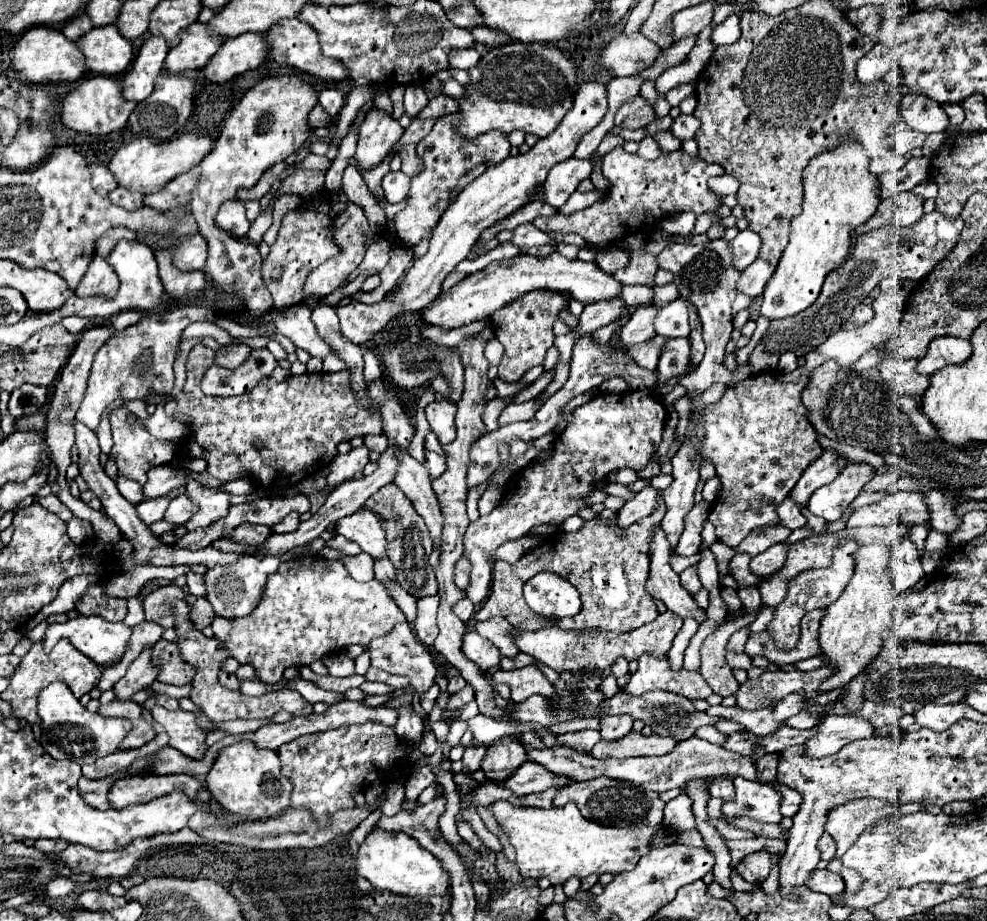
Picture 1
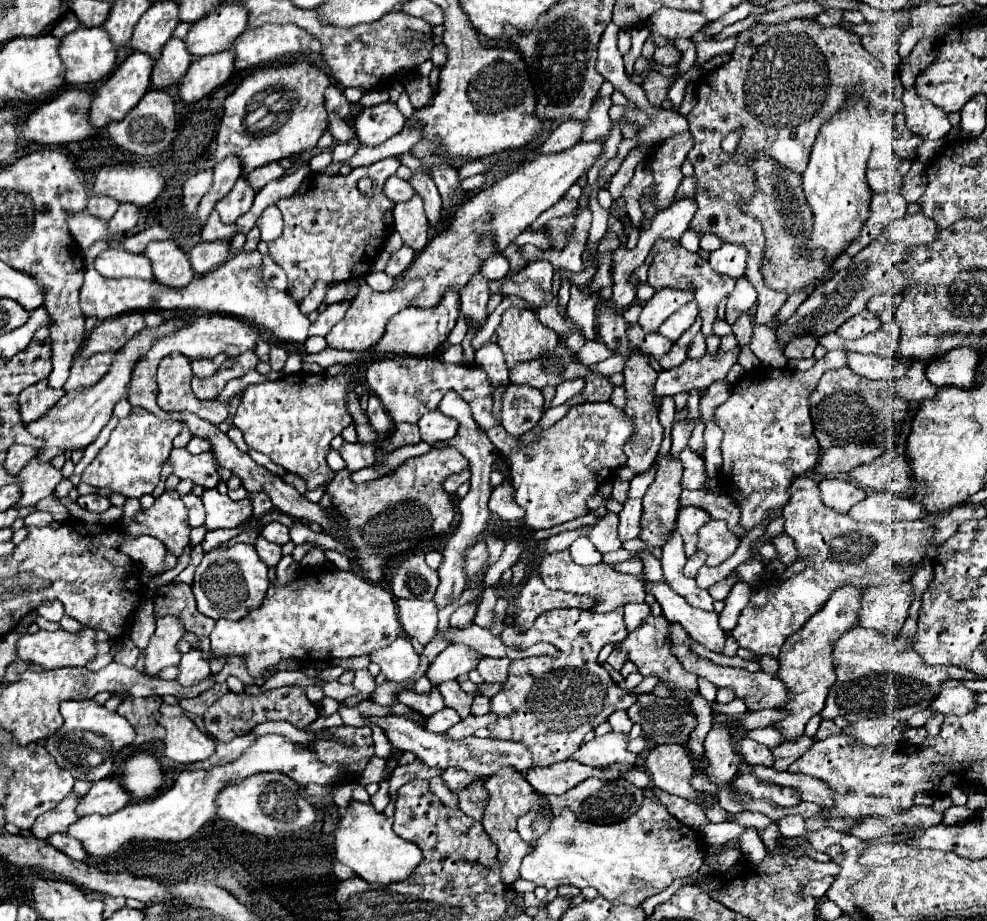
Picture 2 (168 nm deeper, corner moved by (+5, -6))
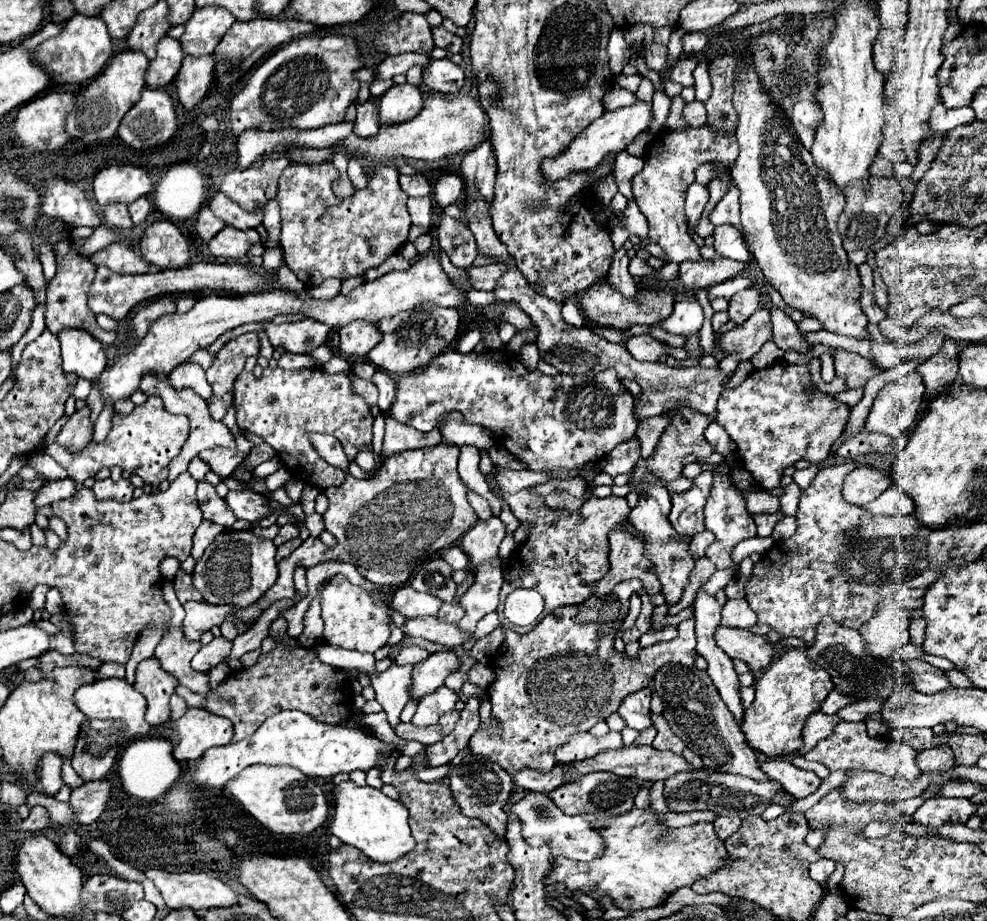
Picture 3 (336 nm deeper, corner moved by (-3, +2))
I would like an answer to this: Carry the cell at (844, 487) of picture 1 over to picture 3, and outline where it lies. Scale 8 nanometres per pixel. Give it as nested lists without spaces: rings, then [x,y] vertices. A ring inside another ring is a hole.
[[[862,467],[852,471],[844,479],[844,499],[854,505],[866,505],[872,499],[876,499],[886,487],[890,485],[890,479],[880,469]]]

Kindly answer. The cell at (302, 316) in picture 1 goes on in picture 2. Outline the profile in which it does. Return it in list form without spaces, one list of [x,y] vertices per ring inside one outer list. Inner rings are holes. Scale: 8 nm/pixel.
[[[240,251],[234,259],[228,259],[218,269],[198,275],[188,287],[174,289],[164,287],[156,281],[140,281],[140,279],[106,279],[102,277],[94,265],[86,267],[84,285],[80,291],[80,309],[84,317],[110,319],[128,311],[144,309],[144,311],[202,311],[202,313],[220,313],[240,321],[254,323],[256,327],[268,331],[280,341],[288,341],[294,345],[302,345],[308,339],[310,321],[300,313],[298,303],[288,295],[276,289],[264,287],[260,279],[260,251]]]

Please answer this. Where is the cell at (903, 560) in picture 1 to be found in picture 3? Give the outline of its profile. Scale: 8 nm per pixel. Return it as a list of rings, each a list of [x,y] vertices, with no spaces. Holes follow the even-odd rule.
[[[894,599],[880,601],[876,617],[858,629],[868,647],[868,655],[890,659],[898,647],[910,641],[908,623],[906,611]]]

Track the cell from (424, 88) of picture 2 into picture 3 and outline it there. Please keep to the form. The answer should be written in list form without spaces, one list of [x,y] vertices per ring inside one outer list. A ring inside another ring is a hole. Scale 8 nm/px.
[[[450,59],[432,61],[428,71],[424,73],[424,85],[432,91],[438,91],[444,95],[454,95],[464,85],[464,71]]]

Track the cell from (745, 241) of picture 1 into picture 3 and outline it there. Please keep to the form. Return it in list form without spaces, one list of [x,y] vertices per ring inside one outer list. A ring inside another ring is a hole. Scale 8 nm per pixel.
[[[718,225],[714,229],[714,249],[718,255],[722,257],[728,257],[728,259],[736,259],[736,261],[746,261],[750,263],[752,257],[744,245],[744,239],[742,239],[742,233],[734,227],[734,225]]]

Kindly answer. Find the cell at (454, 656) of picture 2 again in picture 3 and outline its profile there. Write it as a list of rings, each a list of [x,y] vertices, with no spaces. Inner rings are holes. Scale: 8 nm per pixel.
[[[452,651],[432,653],[424,663],[418,663],[412,669],[412,685],[408,689],[410,699],[420,701],[424,695],[436,691],[440,685],[444,685],[448,673],[458,671],[458,665],[458,657]]]

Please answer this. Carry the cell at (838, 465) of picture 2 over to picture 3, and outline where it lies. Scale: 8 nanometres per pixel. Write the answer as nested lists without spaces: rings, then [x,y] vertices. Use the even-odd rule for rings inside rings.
[[[918,371],[884,385],[874,399],[864,429],[884,433],[888,437],[900,437],[908,433],[916,421],[922,397],[924,383]]]

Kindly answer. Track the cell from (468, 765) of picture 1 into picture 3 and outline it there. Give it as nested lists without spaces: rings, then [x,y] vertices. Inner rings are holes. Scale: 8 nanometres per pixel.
[[[468,751],[462,763],[452,767],[452,773],[450,773],[450,789],[456,803],[462,807],[462,813],[468,817],[478,817],[500,839],[504,839],[506,835],[508,815],[504,813],[504,803],[508,801],[508,795],[512,791],[510,783],[512,783],[512,777],[498,763],[492,763],[490,759],[484,759],[480,755],[472,755],[472,751]]]

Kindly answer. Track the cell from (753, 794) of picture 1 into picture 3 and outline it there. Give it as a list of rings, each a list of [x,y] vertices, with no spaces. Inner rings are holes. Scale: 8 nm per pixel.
[[[784,759],[764,761],[762,763],[762,771],[770,779],[778,781],[784,787],[786,793],[790,793],[792,797],[798,795],[796,799],[802,799],[802,797],[812,795],[820,787],[820,783],[822,783],[822,779],[816,773],[798,769],[790,761],[784,761]]]

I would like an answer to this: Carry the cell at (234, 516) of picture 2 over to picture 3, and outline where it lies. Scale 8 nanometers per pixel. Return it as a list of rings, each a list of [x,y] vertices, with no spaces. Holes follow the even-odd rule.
[[[230,491],[226,495],[226,503],[230,505],[230,509],[238,519],[244,519],[250,523],[256,523],[270,513],[268,497],[258,495],[254,491]]]

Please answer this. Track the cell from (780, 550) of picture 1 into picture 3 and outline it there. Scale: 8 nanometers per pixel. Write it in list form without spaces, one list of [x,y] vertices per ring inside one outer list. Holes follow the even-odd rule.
[[[730,599],[722,609],[720,625],[736,627],[736,629],[750,629],[756,625],[756,613],[750,609],[746,599]]]

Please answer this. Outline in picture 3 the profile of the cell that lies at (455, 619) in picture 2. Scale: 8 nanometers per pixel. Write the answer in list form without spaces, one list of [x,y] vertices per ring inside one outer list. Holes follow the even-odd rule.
[[[496,559],[496,563],[484,563],[484,567],[476,571],[476,583],[460,599],[460,605],[466,611],[466,615],[458,623],[462,631],[474,633],[478,621],[486,613],[496,611],[500,587],[502,587],[502,559]]]

